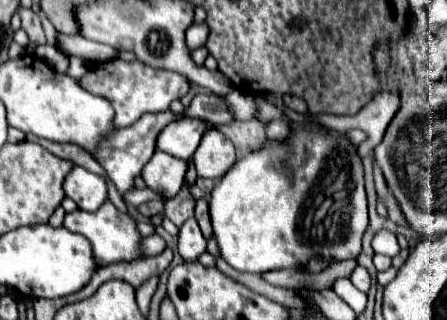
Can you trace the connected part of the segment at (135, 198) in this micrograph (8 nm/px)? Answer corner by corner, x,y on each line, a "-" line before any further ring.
133,187
131,191
127,191
127,195
123,195
123,199
125,199
125,203
137,207
137,205
149,201
149,199
163,199
163,197
155,195
151,189
137,189
137,187

